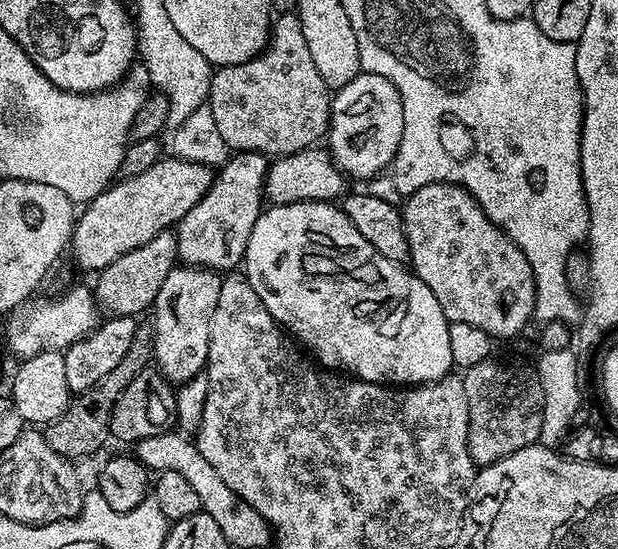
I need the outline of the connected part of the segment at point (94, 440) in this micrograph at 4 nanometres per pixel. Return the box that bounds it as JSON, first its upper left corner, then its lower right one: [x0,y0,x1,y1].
[45,326,153,462]

